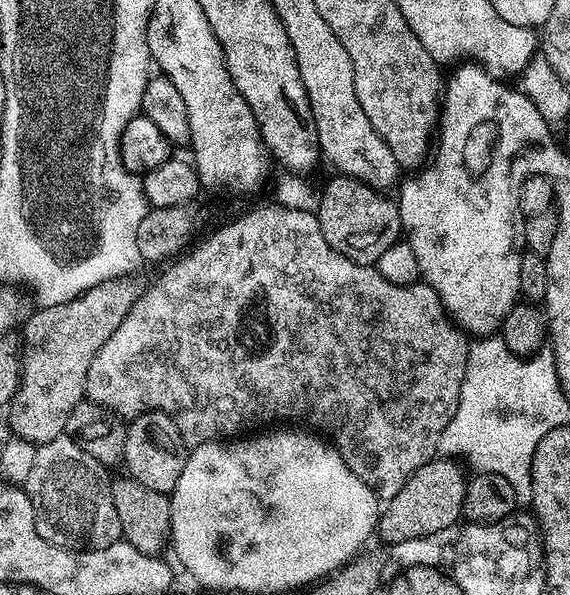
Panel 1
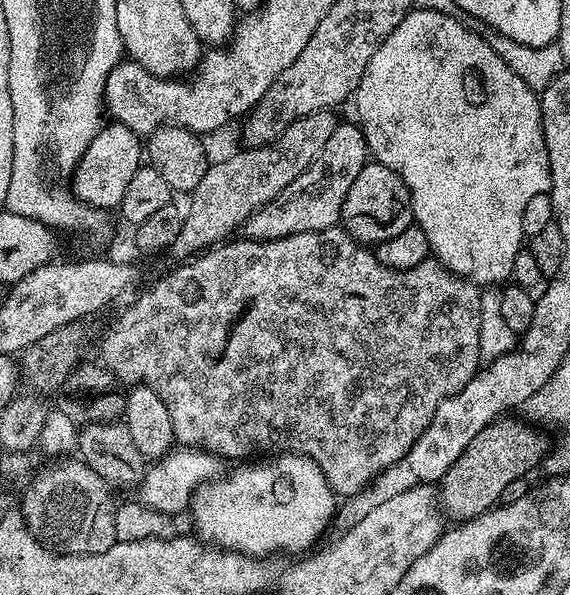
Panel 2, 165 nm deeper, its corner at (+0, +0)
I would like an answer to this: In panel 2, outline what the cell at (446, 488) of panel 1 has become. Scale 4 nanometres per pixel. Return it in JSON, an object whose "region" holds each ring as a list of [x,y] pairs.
{"region":[[[497,418],[488,424],[470,441],[470,446],[438,481],[438,507],[452,522],[472,520],[501,503],[500,495],[506,486],[515,480],[523,480],[535,468],[544,463],[550,451],[550,443],[541,429],[527,419],[508,420]]]}

